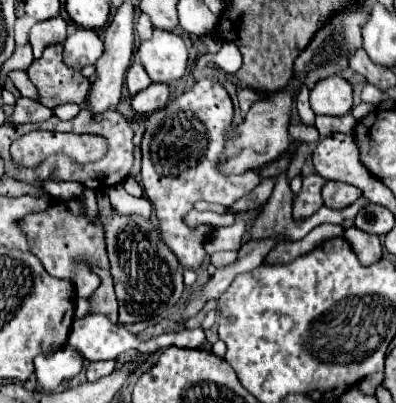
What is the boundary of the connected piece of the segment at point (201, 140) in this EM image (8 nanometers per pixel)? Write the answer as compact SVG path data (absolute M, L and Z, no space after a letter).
M198 79L190 91L170 101L158 113L152 113L146 123L142 139L142 187L156 209L162 241L184 269L202 267L208 257L206 243L214 229L212 225L188 227L184 223L194 203L210 201L230 207L260 183L254 171L244 171L242 175L222 175L222 171L218 171L218 157L226 149L232 121L234 107L224 85L212 79Z

